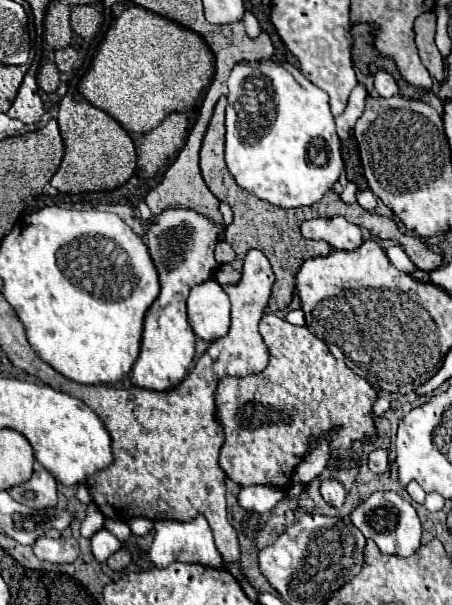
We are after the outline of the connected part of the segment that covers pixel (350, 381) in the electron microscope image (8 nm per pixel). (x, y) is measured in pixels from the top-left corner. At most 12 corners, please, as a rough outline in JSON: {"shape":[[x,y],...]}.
{"shape":[[263,314],[263,372],[217,384],[219,466],[289,488],[309,434],[375,436],[373,388]]}

